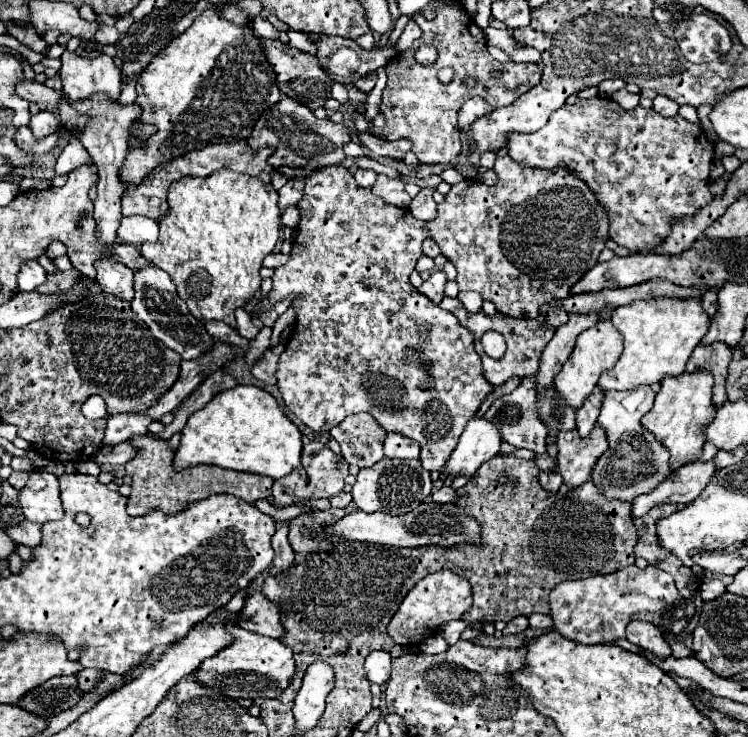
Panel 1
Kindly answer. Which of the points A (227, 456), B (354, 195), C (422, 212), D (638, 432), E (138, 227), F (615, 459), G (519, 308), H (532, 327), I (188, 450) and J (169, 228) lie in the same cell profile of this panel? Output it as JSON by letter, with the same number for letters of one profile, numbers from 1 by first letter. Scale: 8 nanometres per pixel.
{"A":1,"B":2,"C":3,"D":4,"E":5,"F":4,"G":6,"H":7,"I":1,"J":8}

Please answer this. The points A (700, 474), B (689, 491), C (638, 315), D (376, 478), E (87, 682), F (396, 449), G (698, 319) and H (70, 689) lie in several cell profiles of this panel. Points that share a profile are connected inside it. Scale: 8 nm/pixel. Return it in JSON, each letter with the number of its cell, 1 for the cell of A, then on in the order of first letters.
{"A":1,"B":1,"C":2,"D":3,"E":4,"F":5,"G":2,"H":6}

